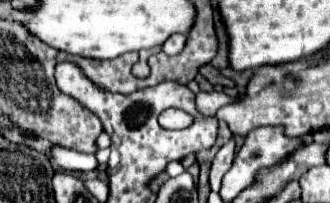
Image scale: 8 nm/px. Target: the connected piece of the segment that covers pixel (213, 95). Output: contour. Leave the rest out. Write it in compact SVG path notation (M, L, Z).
M199 91L197 97L195 97L195 105L199 109L201 115L213 115L219 107L231 103L231 97L225 95L225 93L219 93L219 91Z

